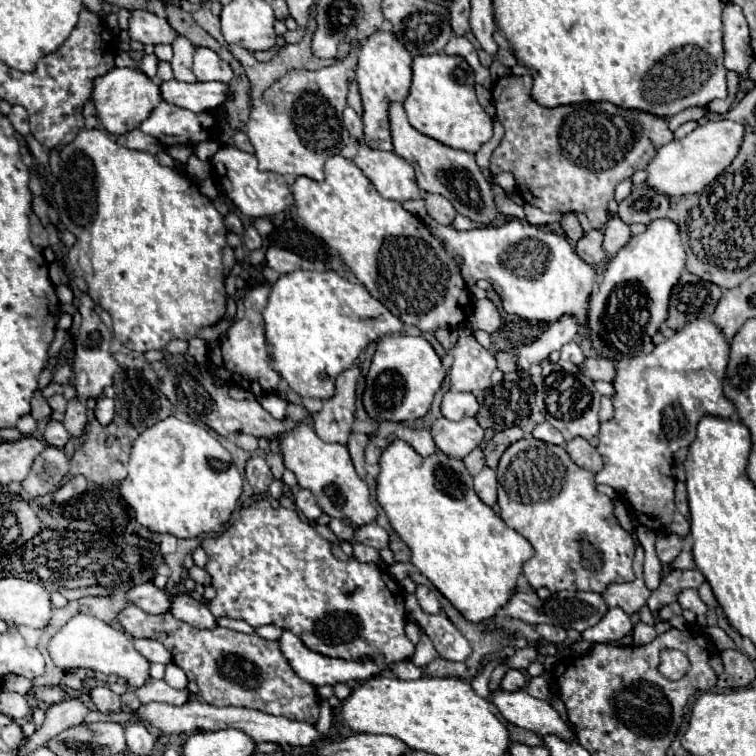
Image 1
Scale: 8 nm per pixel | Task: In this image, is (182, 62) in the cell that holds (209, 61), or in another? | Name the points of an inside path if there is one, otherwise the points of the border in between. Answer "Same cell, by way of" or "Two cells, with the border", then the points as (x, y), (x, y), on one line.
Two cells, with the border (195, 47), (195, 54), (193, 59), (193, 73), (196, 75), (197, 81)

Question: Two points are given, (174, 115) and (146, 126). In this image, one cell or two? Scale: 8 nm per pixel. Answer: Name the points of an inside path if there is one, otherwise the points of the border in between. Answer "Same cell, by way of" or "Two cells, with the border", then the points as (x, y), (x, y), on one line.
Same cell, by way of (158, 127)

